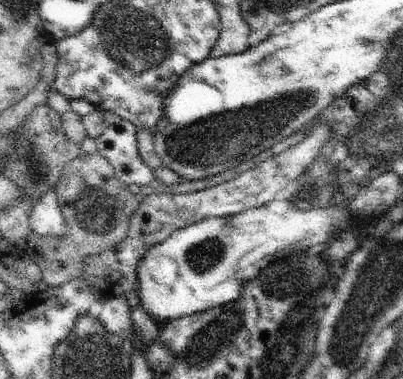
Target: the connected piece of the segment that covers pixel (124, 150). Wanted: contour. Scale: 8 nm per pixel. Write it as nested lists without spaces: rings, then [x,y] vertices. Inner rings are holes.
[[[102,110],[102,118],[106,123],[103,133],[95,139],[97,150],[110,162],[116,178],[125,185],[158,187],[154,178],[138,150],[137,126],[116,113]]]

